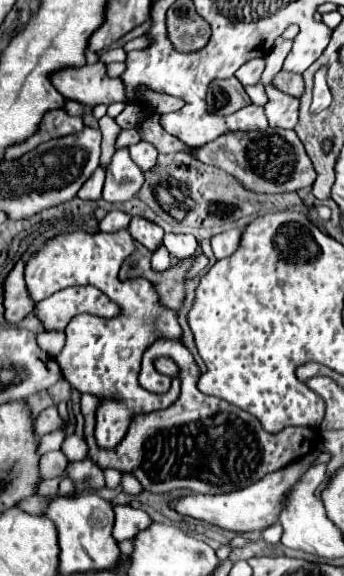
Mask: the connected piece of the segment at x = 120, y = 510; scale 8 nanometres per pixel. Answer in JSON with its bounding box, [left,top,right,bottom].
[113,505,151,541]

